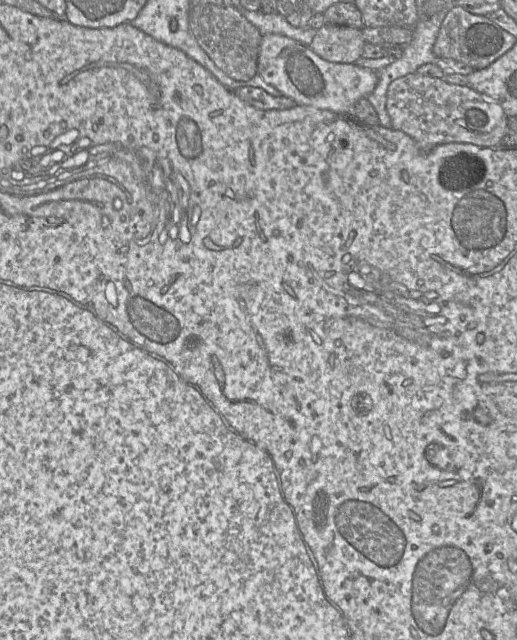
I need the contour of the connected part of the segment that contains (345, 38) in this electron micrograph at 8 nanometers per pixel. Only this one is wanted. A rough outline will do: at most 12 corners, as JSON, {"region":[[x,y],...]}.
{"region":[[325,24],[310,49],[322,59],[355,63],[361,29]]}

